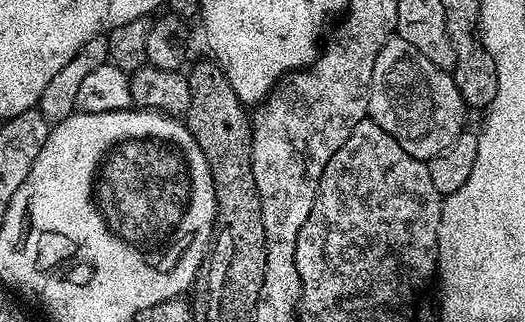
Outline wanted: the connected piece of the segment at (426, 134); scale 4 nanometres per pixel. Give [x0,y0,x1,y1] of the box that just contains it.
[367,36,469,161]

